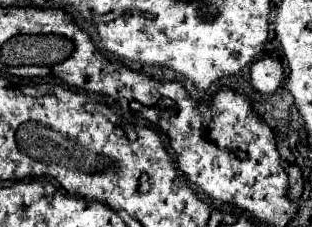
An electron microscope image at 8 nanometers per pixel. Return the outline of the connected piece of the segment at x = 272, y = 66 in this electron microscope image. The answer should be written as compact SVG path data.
M263 57L251 65L251 83L261 93L275 93L283 79L283 69L279 59Z

